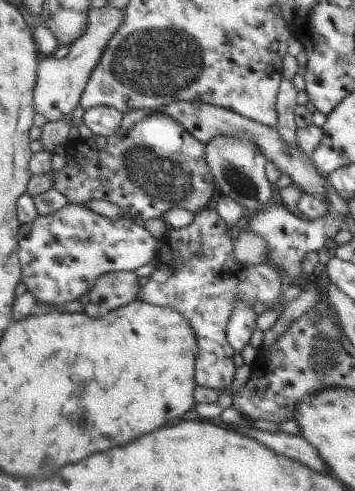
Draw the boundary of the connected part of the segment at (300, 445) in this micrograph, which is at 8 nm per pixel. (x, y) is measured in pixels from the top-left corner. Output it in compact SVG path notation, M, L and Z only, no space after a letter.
M243 426L238 428L238 432L270 448L275 451L275 454L282 454L287 458L292 458L303 463L303 466L307 466L311 470L331 474L330 469L322 461L318 452L298 435L288 434L280 430L270 432Z

